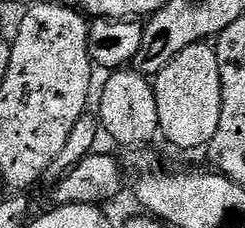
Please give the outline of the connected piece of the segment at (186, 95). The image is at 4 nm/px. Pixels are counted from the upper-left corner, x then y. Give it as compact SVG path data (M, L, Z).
M195 42L190 48L182 48L160 74L155 75L154 89L158 104L159 133L172 146L180 150L196 150L207 147L218 132L218 120L222 120L222 76L218 72L218 56L215 45Z

